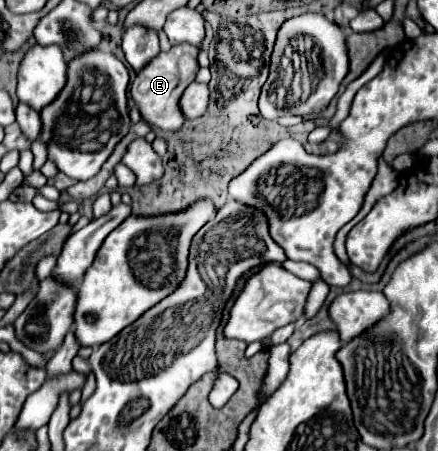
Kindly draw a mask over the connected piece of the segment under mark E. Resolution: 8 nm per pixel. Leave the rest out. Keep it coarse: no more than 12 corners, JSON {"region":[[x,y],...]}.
{"region":[[173,45],[131,83],[143,121],[179,131],[199,69],[197,47]]}

